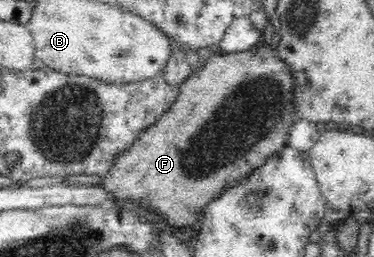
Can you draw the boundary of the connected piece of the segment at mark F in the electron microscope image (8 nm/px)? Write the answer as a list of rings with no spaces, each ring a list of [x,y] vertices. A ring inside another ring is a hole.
[[[262,41],[255,44],[253,48],[241,52],[223,53],[215,49],[215,53],[204,64],[194,69],[192,75],[187,77],[179,87],[179,96],[171,105],[171,108],[163,116],[160,116],[157,122],[144,130],[128,151],[117,157],[116,163],[113,163],[112,169],[104,175],[100,184],[118,200],[127,200],[127,198],[136,200],[136,202],[140,202],[144,206],[150,206],[159,214],[166,216],[168,223],[172,224],[173,227],[191,229],[191,226],[196,226],[197,216],[203,212],[203,208],[213,198],[217,198],[217,194],[221,194],[221,190],[225,190],[225,186],[229,186],[229,182],[235,182],[237,178],[243,178],[249,170],[261,166],[263,162],[267,162],[267,158],[271,154],[275,154],[277,150],[281,150],[283,146],[288,145],[287,128],[296,118],[295,112],[293,112],[293,75],[290,73],[289,66],[277,57],[276,51],[271,49],[270,45],[266,46]]]

